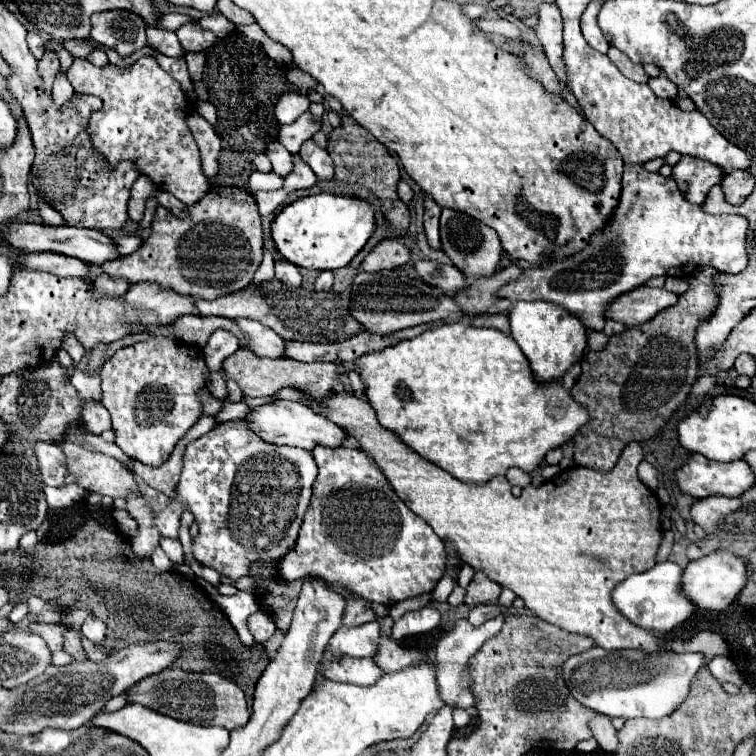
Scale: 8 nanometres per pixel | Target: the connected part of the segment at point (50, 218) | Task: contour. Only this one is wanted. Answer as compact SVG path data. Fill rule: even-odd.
M39 196L39 212L41 212L41 218L43 218L43 222L45 224L51 224L51 226L61 226L61 224L65 224L65 220L63 220L63 216L57 212L57 210L53 210L47 202L43 202L43 198Z

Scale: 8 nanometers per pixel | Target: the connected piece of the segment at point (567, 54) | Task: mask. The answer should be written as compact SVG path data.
M571 8L571 12L563 24L563 60L567 64L569 76L567 88L575 94L579 106L583 108L587 120L595 126L595 130L619 150L625 166L663 158L667 152L675 150L683 156L711 162L719 166L723 174L729 174L733 170L749 170L751 164L747 154L725 140L699 110L683 112L675 102L655 96L647 84L625 78L605 54L593 50L581 34L577 14L579 8Z

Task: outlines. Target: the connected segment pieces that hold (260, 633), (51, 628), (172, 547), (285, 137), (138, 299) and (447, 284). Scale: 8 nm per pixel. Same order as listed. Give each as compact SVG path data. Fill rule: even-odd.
M261 610L255 612L255 614L251 614L251 616L247 618L247 628L249 628L249 632L253 634L255 642L259 642L259 644L265 644L265 642L269 640L269 636L275 632L273 620L267 618Z
M29 624L29 630L37 630L51 650L63 650L63 624Z
M161 536L159 540L161 548L165 550L167 558L173 562L173 564L183 564L183 548L181 548L181 542L177 538L167 538L167 536Z
M305 112L301 114L293 124L289 126L283 126L281 132L279 132L279 142L291 152L291 154L297 154L299 152L299 146L309 140L315 132L321 130L321 120L315 120L311 112Z
M141 282L129 288L129 292L123 296L125 302L153 310L159 316L159 322L165 326L167 322L173 322L181 314L195 314L195 298L175 294L169 288L161 288L157 282Z
M417 260L415 272L421 276L425 284L437 286L445 294L457 294L467 288L465 274L453 264L443 264L437 260Z

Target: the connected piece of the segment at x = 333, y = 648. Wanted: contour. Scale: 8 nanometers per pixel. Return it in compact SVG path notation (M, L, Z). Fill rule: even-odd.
M367 622L357 628L339 628L333 638L329 640L327 654L333 656L373 656L377 654L377 642L379 642L379 624Z

